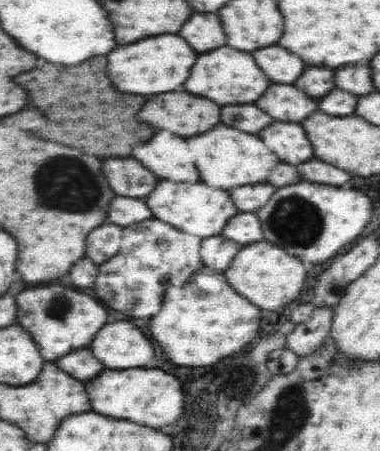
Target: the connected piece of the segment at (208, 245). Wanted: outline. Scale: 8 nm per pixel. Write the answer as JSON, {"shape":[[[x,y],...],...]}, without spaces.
{"shape":[[[221,234],[200,239],[199,257],[203,266],[222,272],[243,245],[225,239]]]}

